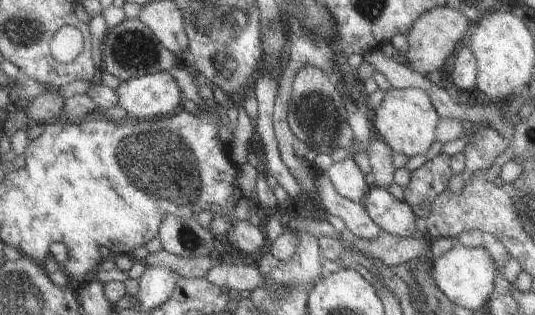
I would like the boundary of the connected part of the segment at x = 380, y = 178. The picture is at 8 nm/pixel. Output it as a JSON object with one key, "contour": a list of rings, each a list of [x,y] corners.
{"contour":[[[377,132],[370,134],[370,143],[367,154],[374,175],[374,182],[377,187],[387,188],[393,182],[395,174],[395,164],[393,164],[393,154],[395,151],[392,146],[383,140]]]}

